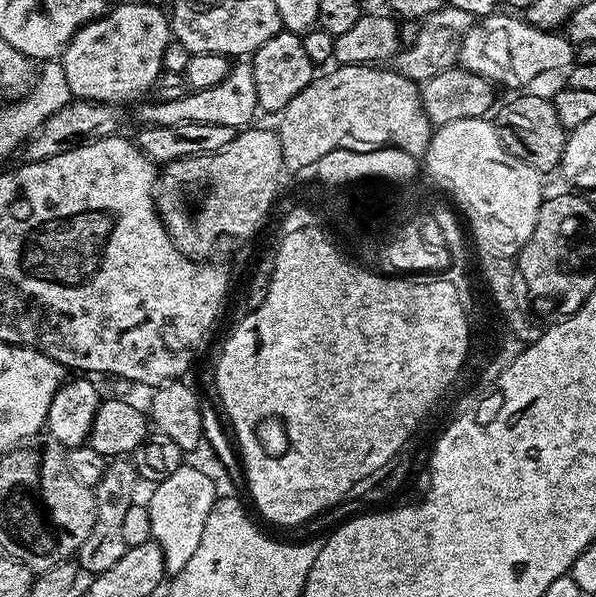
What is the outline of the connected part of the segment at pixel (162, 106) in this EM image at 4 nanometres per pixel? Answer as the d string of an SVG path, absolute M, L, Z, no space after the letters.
M240 60L229 69L226 80L214 88L189 92L180 100L169 102L150 101L149 106L140 110L141 123L150 126L169 126L170 124L226 124L244 128L255 114L258 114L258 92L254 92L254 72L247 61Z

